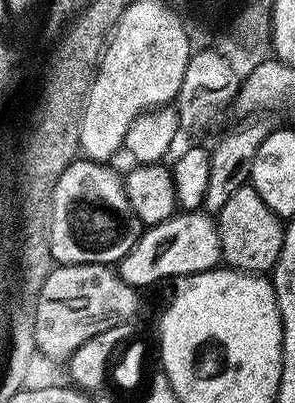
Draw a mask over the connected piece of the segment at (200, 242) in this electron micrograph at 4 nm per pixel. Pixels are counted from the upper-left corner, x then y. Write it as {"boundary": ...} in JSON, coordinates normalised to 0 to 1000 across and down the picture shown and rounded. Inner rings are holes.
{"boundary":[[[671,524],[593,529],[553,553],[498,561],[447,608],[447,618],[397,655],[393,670],[414,692],[458,717],[485,717],[505,702],[536,702],[546,692],[576,692],[586,682],[627,687],[664,682],[675,672],[705,672],[742,660],[753,643],[753,598],[739,588],[736,551],[708,531]]]}

